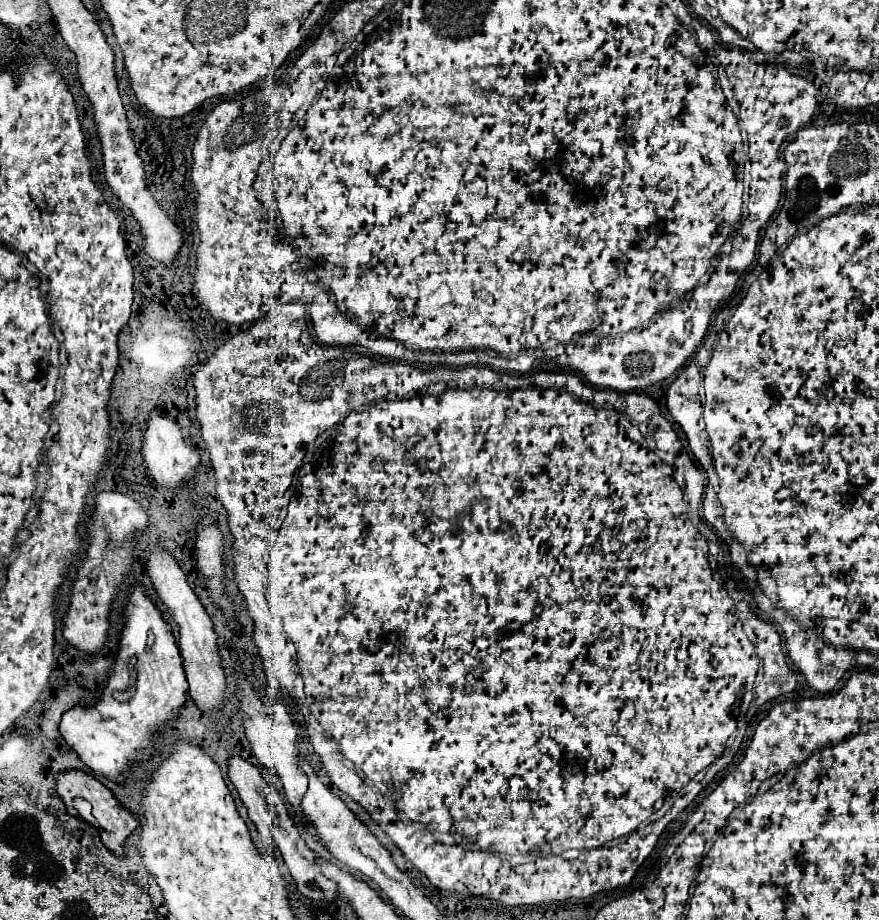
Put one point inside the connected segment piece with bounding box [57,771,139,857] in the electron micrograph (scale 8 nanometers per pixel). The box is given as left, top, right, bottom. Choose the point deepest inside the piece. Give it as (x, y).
(116, 823)

